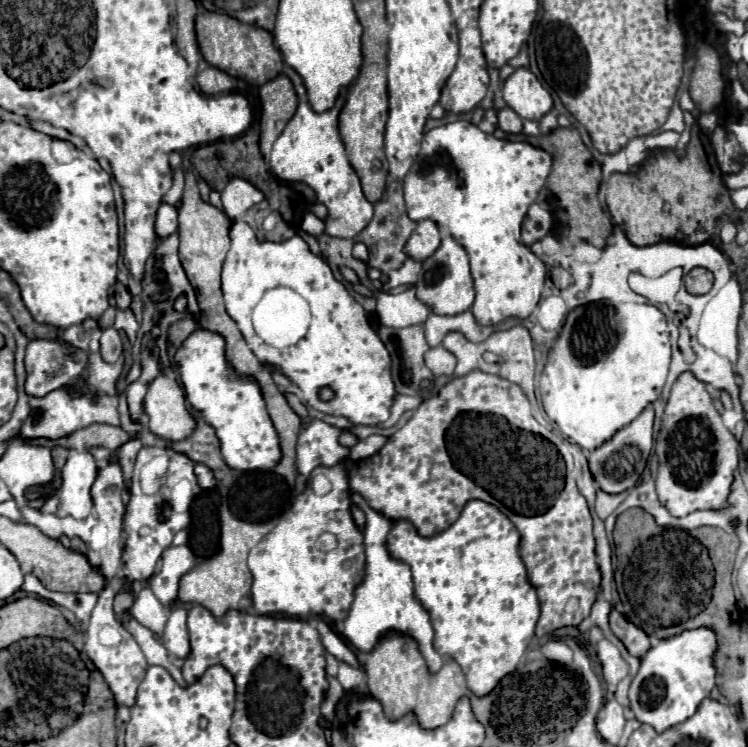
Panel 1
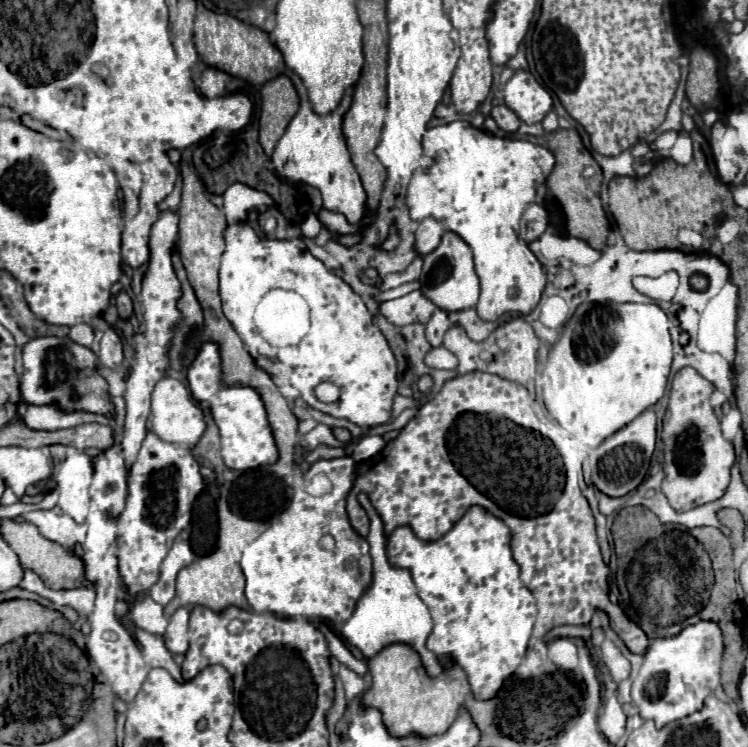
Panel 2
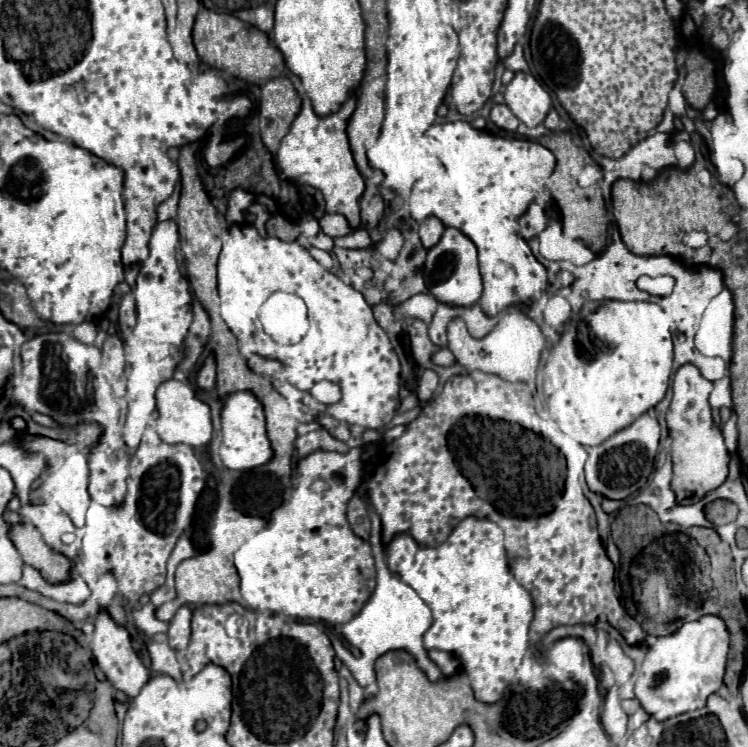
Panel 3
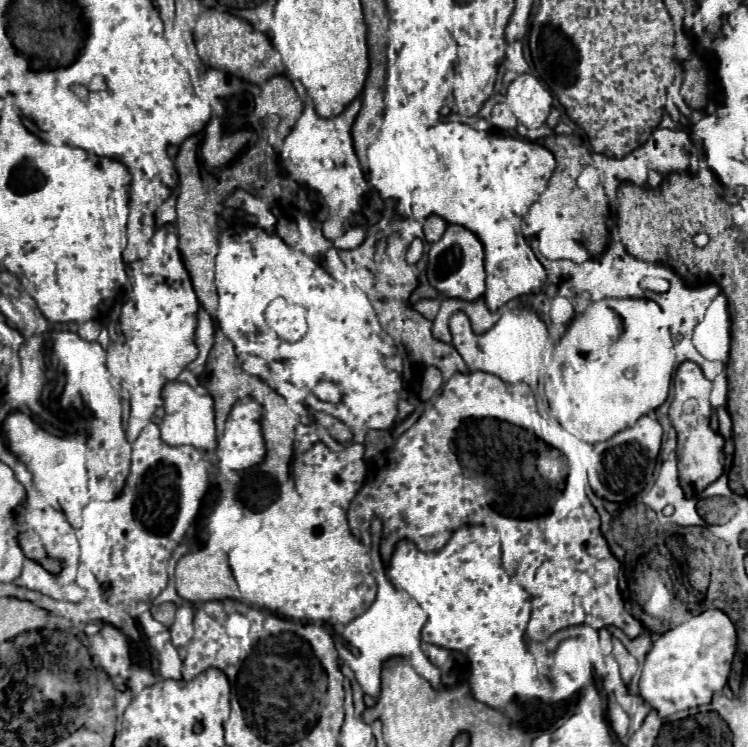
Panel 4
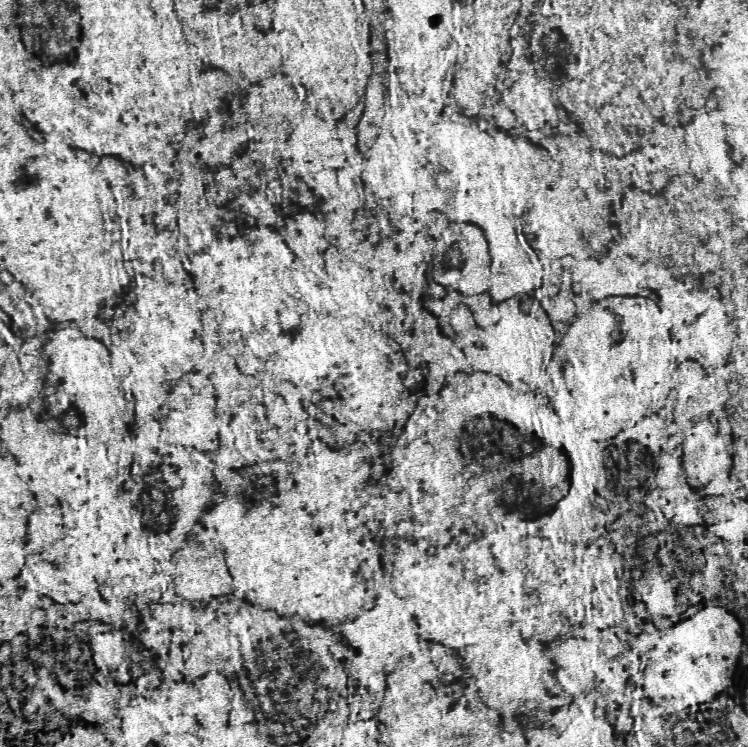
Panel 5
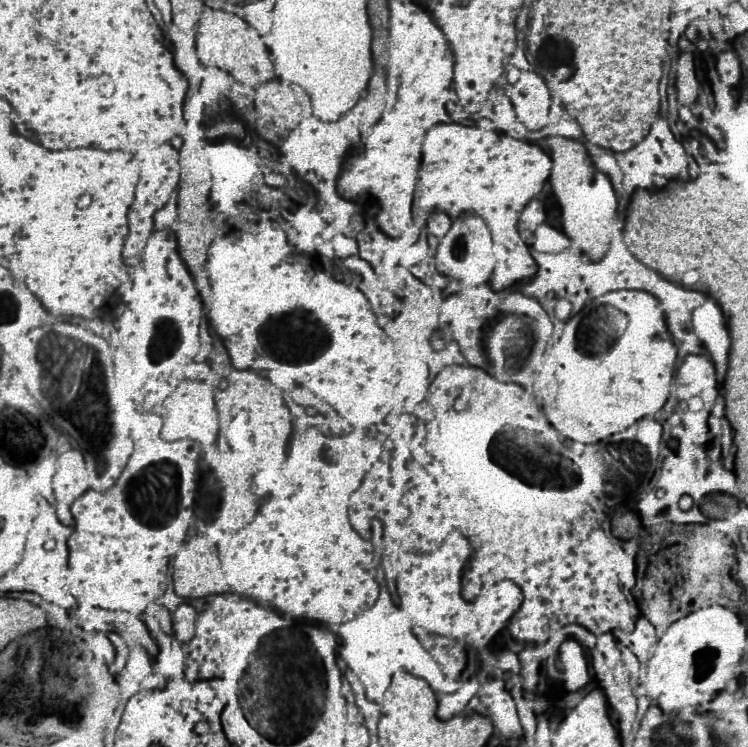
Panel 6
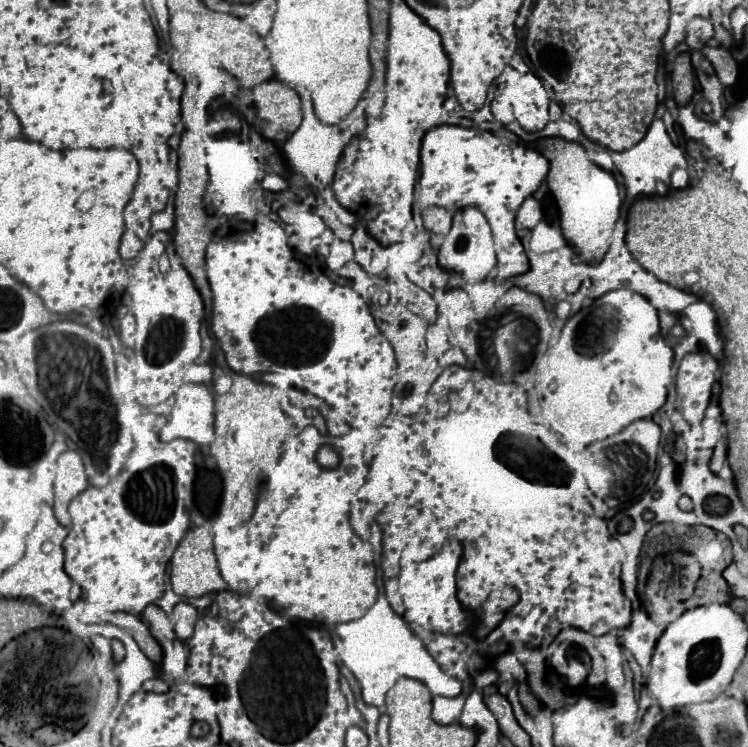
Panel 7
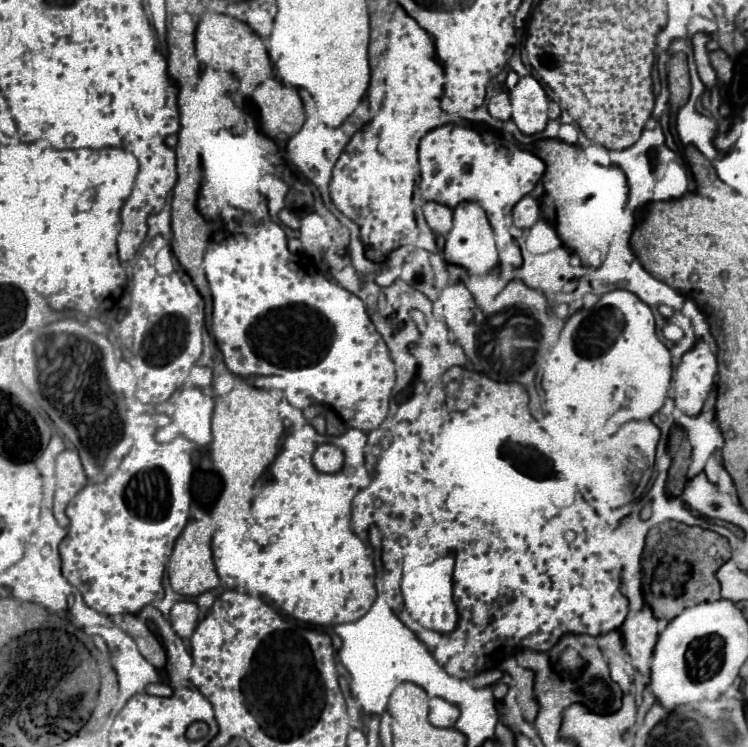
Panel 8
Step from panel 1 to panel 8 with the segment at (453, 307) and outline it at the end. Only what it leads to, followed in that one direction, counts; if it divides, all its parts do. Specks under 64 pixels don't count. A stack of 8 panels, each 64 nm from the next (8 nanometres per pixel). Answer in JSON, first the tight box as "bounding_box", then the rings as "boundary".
{"bounding_box":[442,202,498,276],"boundary":[[[462,202],[454,210],[454,226],[446,234],[442,258],[446,264],[456,264],[456,266],[466,268],[470,276],[484,276],[498,264],[498,252],[496,252],[492,228],[488,224],[486,212],[476,202]]]}

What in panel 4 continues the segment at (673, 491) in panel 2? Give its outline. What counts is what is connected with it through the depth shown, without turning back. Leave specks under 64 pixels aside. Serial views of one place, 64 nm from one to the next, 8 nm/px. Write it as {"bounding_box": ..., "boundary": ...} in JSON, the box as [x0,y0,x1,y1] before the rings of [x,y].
{"bounding_box":[668,362,724,496],"boundary":[[[684,362],[678,366],[674,376],[674,400],[668,410],[670,424],[678,434],[676,444],[676,462],[678,462],[678,480],[684,490],[692,490],[694,496],[702,494],[712,482],[716,482],[724,474],[722,452],[724,438],[710,428],[710,390],[712,382],[702,374],[702,370],[694,362]]]}

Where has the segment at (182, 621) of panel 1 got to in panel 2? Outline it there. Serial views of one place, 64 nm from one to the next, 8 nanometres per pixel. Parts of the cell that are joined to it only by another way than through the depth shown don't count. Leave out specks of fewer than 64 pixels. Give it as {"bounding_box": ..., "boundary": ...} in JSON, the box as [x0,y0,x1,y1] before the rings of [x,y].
{"bounding_box":[166,608,188,654],"boundary":[[[178,608],[168,622],[166,628],[166,648],[172,654],[186,654],[188,650],[188,616],[186,608]]]}

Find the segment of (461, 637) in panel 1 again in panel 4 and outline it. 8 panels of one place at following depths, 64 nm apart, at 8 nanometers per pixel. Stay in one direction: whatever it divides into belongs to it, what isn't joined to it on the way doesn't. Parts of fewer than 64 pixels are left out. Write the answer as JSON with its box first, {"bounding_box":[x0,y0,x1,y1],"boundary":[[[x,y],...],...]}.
{"bounding_box":[388,524,530,708],"boundary":[[[466,524],[454,532],[442,550],[422,552],[412,540],[400,540],[388,564],[388,576],[392,582],[412,594],[418,604],[428,612],[428,622],[424,626],[424,642],[454,648],[462,652],[470,662],[470,686],[474,698],[492,708],[508,708],[514,702],[512,690],[512,670],[508,658],[516,656],[526,648],[524,626],[530,618],[530,596],[520,584],[512,584],[510,576],[500,564],[500,538],[494,528]]]}

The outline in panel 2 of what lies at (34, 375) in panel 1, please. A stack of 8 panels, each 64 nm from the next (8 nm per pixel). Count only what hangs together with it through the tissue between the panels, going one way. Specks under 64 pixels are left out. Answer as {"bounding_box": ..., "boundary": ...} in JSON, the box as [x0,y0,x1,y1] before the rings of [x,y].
{"bounding_box":[20,338,112,412],"boundary":[[[32,338],[22,352],[24,358],[24,374],[20,380],[22,398],[28,404],[50,404],[56,400],[60,406],[64,404],[68,412],[88,410],[88,412],[112,412],[108,384],[102,376],[98,376],[98,358],[96,354],[72,342],[70,338]]]}

